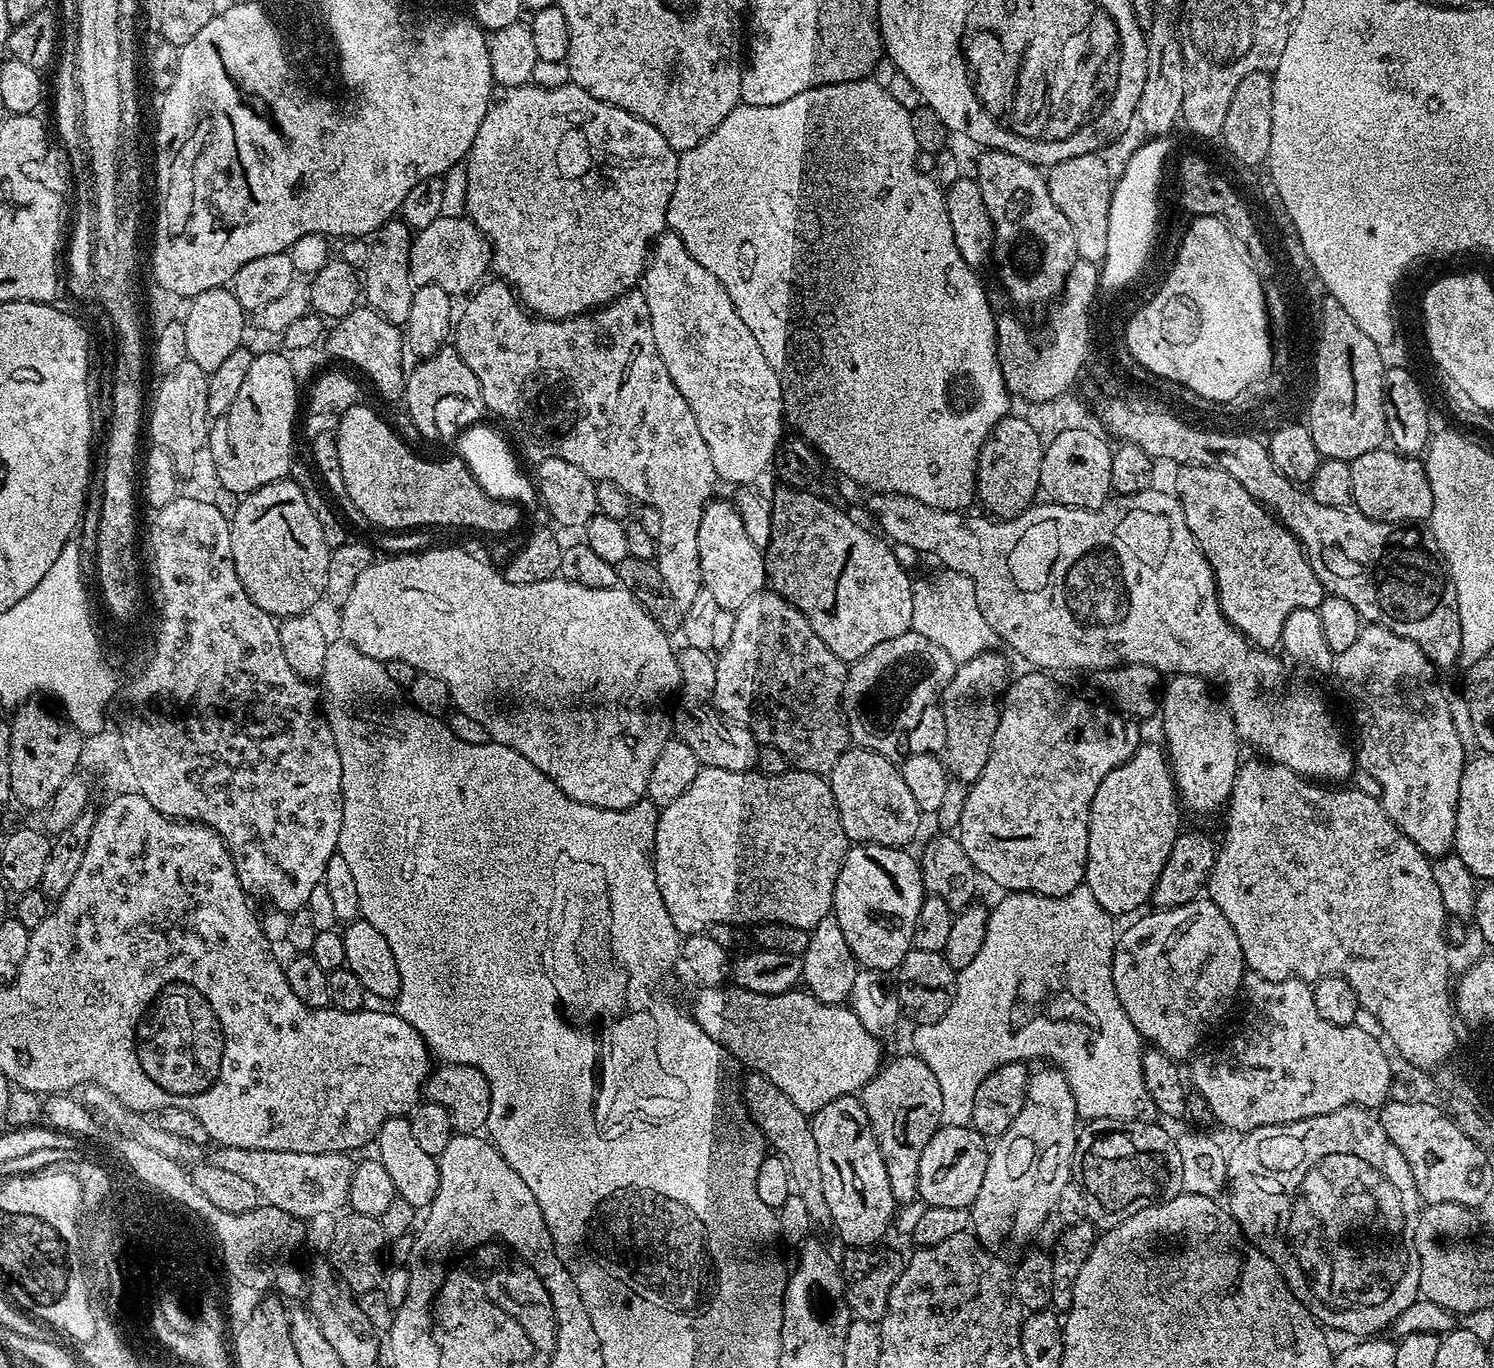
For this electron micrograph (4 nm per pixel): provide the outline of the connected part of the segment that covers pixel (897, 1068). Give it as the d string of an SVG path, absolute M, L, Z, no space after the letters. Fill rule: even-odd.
M907 1055L889 1064L887 1061L858 1096L882 1150L886 1174L890 1178L890 1190L900 1206L917 1199L919 1162L926 1144L941 1128L942 1118L942 1090L938 1086L938 1078L934 1078L930 1066L926 1066L919 1056Z

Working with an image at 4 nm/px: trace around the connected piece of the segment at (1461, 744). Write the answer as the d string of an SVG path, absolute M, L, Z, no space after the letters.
M1368 624L1361 627L1358 639L1350 650L1335 657L1335 672L1344 683L1344 692L1352 703L1352 716L1360 727L1359 767L1361 764L1380 783L1379 795L1388 817L1406 834L1406 838L1410 838L1410 842L1424 851L1425 856L1447 857L1453 851L1456 838L1456 807L1466 763L1466 744L1454 724L1453 705L1448 705L1436 681L1437 669L1414 642L1386 630L1380 624Z

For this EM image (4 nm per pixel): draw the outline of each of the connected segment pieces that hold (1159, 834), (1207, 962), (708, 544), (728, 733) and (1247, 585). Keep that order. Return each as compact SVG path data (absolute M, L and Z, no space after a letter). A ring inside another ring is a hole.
M1141 743L1135 755L1122 766L1110 770L1094 794L1088 819L1088 864L1084 868L1084 884L1098 898L1098 906L1106 910L1113 918L1121 918L1127 912L1146 905L1152 899L1152 891L1158 882L1166 860L1181 831L1180 812L1176 782L1172 779L1172 769L1165 749L1159 743Z
M1197 898L1188 904L1178 906L1177 908L1152 910L1152 913L1150 913L1149 916L1144 916L1141 920L1134 921L1125 932L1123 929L1123 931L1119 933L1116 941L1116 954L1114 962L1112 963L1114 986L1118 998L1122 1002L1122 1010L1126 1010L1130 1022L1134 1022L1134 1026L1145 1041L1150 1040L1148 1042L1151 1045L1159 1048L1160 1051L1165 1052L1169 1058L1177 1062L1187 1061L1189 1057L1201 1047L1201 1045L1199 1046L1200 1035L1203 1034L1204 1027L1215 1018L1216 1011L1218 1011L1227 1000L1235 998L1236 991L1240 988L1240 983L1242 983L1241 988L1245 983L1244 972L1246 973L1246 965L1244 963L1244 955L1242 954L1242 946L1238 946L1238 934L1234 934L1234 926L1230 926L1226 914L1222 914L1218 910L1218 906L1213 904L1212 901L1207 898Z
M716 498L708 504L702 516L702 526L698 528L698 554L702 562L703 587L710 590L720 608L736 612L765 591L764 553L754 546L754 542L750 542L742 527L742 518L731 499Z
M687 646L681 649L676 652L680 687L674 700L674 711L670 716L675 739L686 742L686 746L694 750L694 758L698 758L698 762L703 767L721 768L731 772L753 771L756 768L758 755L756 737L740 724L725 720L712 703L712 691L716 677L716 661L713 653L702 648Z
M1186 464L1175 473L1180 484L1178 499L1186 526L1198 542L1200 549L1216 574L1218 599L1224 615L1258 648L1275 649L1281 643L1286 620L1299 608L1319 609L1326 595L1322 582L1314 574L1304 553L1304 547L1296 541L1289 528L1285 528L1267 508L1246 494L1242 482L1230 478L1221 468L1207 468L1201 464Z

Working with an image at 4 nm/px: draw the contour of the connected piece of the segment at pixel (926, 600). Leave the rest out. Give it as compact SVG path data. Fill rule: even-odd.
M944 570L941 573L933 580L917 579L913 583L914 618L911 631L922 634L922 638L930 638L934 646L942 646L942 650L946 650L946 654L950 654L957 665L962 665L984 653L992 652L997 647L998 637L986 618L982 618L982 610L978 610L974 580L961 572Z

